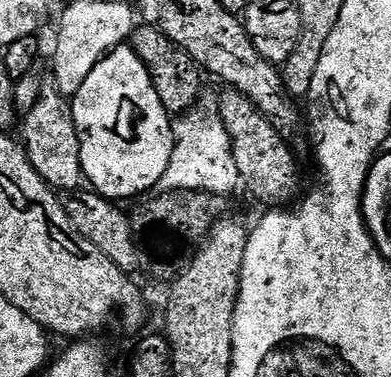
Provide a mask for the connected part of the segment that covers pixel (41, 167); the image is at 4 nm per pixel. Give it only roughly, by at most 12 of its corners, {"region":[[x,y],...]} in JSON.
{"region":[[54,84],[25,114],[22,144],[56,191],[84,184],[71,101]]}

